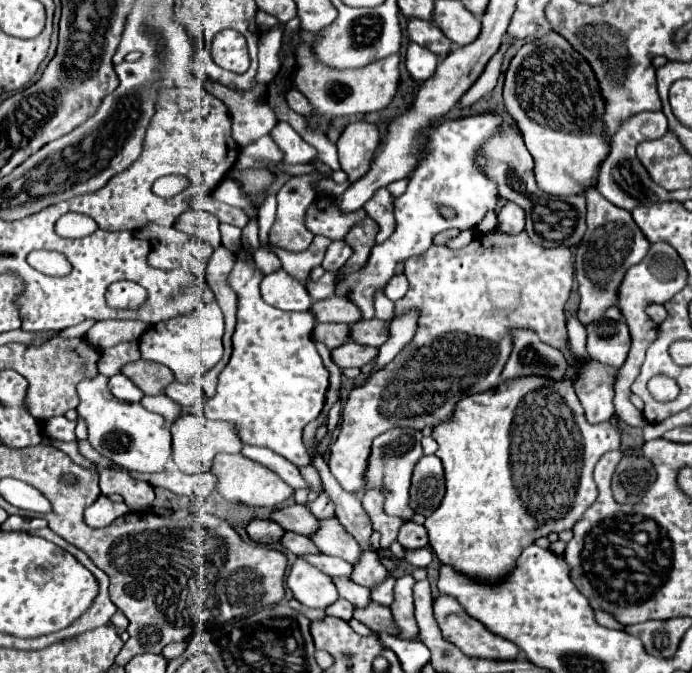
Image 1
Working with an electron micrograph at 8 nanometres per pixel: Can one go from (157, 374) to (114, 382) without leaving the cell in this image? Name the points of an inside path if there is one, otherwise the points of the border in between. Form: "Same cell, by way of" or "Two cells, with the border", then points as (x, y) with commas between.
Two cells, with the border (121, 372), (123, 375), (126, 375), (126, 378), (131, 379), (131, 381), (135, 383), (135, 385), (139, 387), (141, 391), (143, 391), (144, 396)

